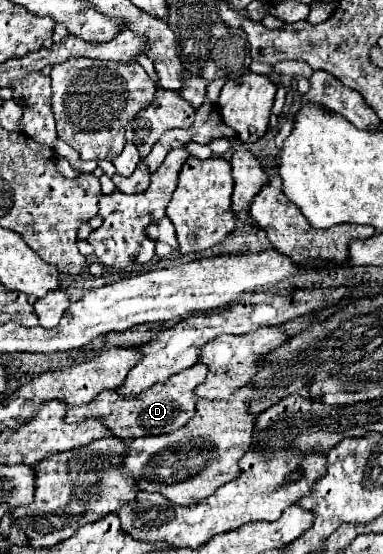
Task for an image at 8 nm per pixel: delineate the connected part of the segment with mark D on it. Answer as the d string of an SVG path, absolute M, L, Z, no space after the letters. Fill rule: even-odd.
M198 363L194 367L188 367L186 371L170 375L170 379L166 379L164 383L152 385L150 389L146 389L134 397L122 397L114 389L106 389L88 405L70 407L66 411L66 423L78 423L84 419L100 419L100 421L104 421L104 425L110 429L110 433L114 437L124 439L124 441L144 437L144 435L172 433L172 431L184 427L192 419L194 403L196 403L194 389L204 381L206 371L208 371L206 365Z

